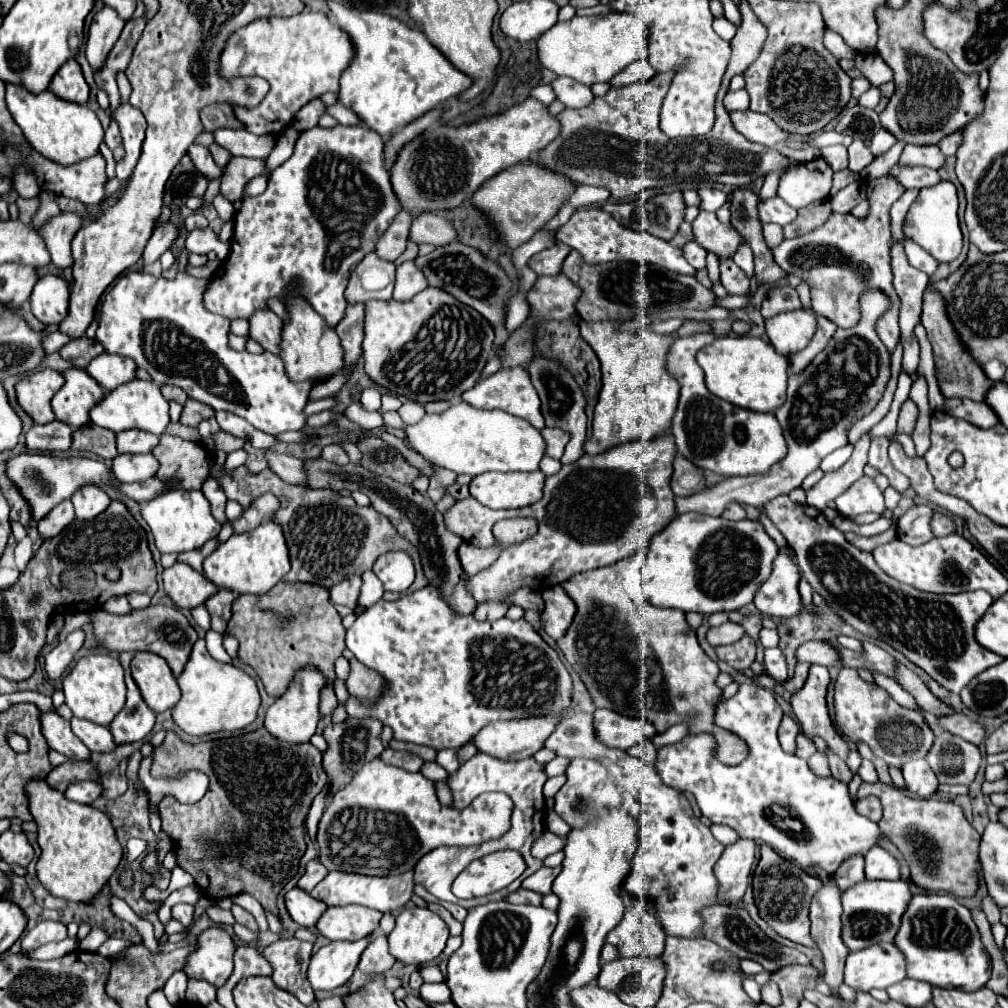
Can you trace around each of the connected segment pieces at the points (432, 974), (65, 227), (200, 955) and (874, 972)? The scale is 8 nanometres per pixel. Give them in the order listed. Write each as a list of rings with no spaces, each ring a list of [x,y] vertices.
[[[431,965],[420,968],[420,975],[423,978],[424,982],[427,983],[445,982],[445,978],[442,975],[438,966]]]
[[[61,212],[57,218],[53,218],[51,222],[47,222],[47,226],[43,226],[39,230],[39,234],[43,234],[43,240],[47,244],[47,250],[51,252],[53,264],[59,270],[71,268],[73,264],[73,256],[71,256],[71,238],[77,234],[77,230],[83,226],[83,218],[71,212]]]
[[[211,926],[197,936],[195,950],[187,956],[183,972],[187,978],[205,980],[221,988],[233,974],[233,938],[221,926]]]
[[[877,944],[849,952],[845,962],[845,984],[861,992],[873,988],[885,990],[905,976],[903,954],[893,944]]]

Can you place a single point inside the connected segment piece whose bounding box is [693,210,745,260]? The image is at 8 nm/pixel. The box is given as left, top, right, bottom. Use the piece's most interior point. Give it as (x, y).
(723, 240)

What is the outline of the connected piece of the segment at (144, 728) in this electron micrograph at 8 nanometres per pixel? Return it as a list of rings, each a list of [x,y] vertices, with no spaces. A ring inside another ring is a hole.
[[[127,678],[127,690],[129,692],[125,710],[121,710],[117,718],[109,724],[109,730],[117,744],[131,744],[143,740],[155,724],[155,714],[145,706],[137,684],[131,678]]]

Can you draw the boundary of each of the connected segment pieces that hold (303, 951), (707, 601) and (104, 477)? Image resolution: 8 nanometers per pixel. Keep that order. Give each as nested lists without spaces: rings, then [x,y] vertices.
[[[291,938],[291,940],[277,940],[263,950],[263,956],[271,962],[275,970],[271,976],[273,982],[281,990],[291,992],[305,1006],[315,1002],[313,988],[309,986],[307,980],[311,946],[313,946],[311,942]]]
[[[681,514],[669,522],[665,530],[651,538],[645,562],[643,592],[651,604],[661,608],[679,608],[683,612],[699,612],[703,616],[715,612],[739,610],[749,604],[759,586],[769,578],[771,564],[779,548],[765,528],[753,520],[729,522],[725,518],[705,518],[701,514]]]
[[[23,452],[23,454],[17,454],[7,460],[5,474],[17,486],[23,500],[29,504],[31,518],[35,522],[45,518],[59,502],[69,500],[83,486],[111,486],[115,492],[119,492],[127,498],[133,498],[137,502],[153,500],[157,494],[163,492],[163,484],[157,478],[149,478],[145,482],[135,482],[135,484],[125,484],[111,476],[111,472],[103,460],[93,460],[93,458],[85,458],[85,456],[83,458],[59,458],[59,456],[41,454],[41,452]]]

